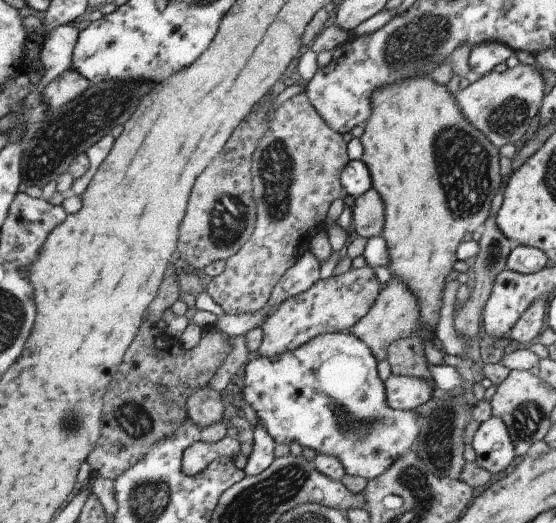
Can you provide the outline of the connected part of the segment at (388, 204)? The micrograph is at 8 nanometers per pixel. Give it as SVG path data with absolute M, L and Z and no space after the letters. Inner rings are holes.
M415 75L411 78L407 77L394 83L389 83L386 87L377 87L370 94L371 112L365 121L363 132L358 138L362 144L361 160L367 165L370 170L370 177L372 180L372 187L379 193L382 198L384 206L384 223L381 236L385 241L388 248L390 263L387 266L391 277L399 279L402 283L408 286L408 289L416 296L419 305L420 324L418 329L420 332L415 335L409 334L407 338L399 339L388 344L386 350L386 360L389 363L391 374L395 375L411 375L420 379L427 379L432 381L432 378L425 367L425 357L423 354L423 338L432 338L433 327L437 323L439 316L439 308L441 306L441 292L443 290L443 280L450 271L451 266L456 261L454 252L457 245L461 242L461 238L465 236L465 232L473 232L479 230L481 225L488 218L489 206L491 204L491 198L495 194L495 191L499 185L499 172L498 172L498 147L496 147L485 135L475 128L469 121L464 119L461 114L460 108L456 106L455 94L451 94L447 91L445 85L435 83L431 79L430 75Z

